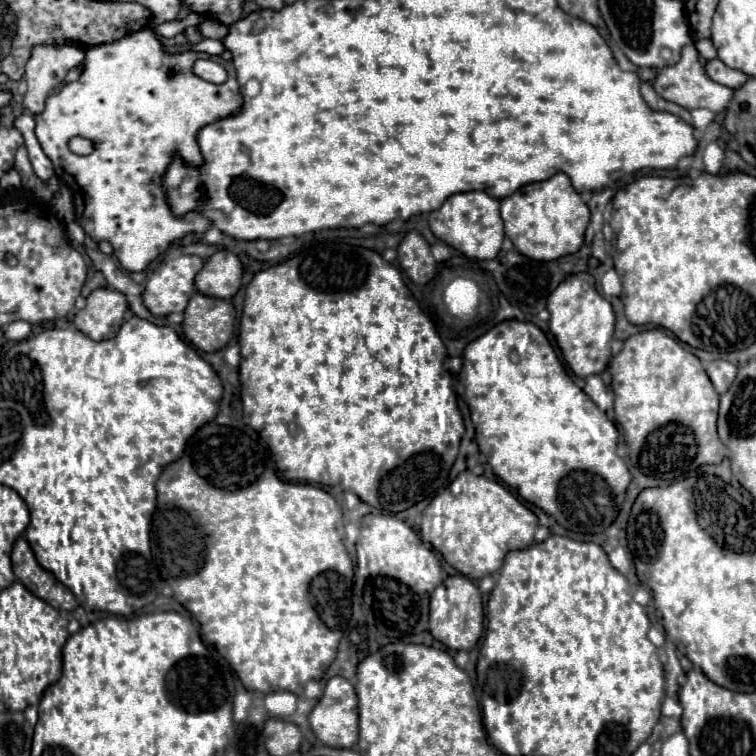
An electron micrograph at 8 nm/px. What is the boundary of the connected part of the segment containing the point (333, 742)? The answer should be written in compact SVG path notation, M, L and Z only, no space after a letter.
M341 676L331 678L325 686L321 700L317 702L317 706L313 708L313 712L309 716L309 724L311 724L311 730L315 732L315 736L323 744L327 744L331 748L353 748L357 744L357 738L359 738L357 694L355 694L353 684Z

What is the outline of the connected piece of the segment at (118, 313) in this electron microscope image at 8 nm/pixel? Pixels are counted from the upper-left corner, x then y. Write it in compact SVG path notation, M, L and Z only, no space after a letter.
M97 288L89 294L87 306L75 314L75 328L95 342L115 338L127 312L127 300L113 288Z

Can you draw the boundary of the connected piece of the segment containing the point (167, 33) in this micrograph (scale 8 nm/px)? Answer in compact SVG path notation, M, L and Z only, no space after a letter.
M175 20L175 22L165 22L165 24L159 24L159 26L155 28L155 32L157 32L159 36L163 36L163 38L171 38L171 36L183 32L183 26L179 24L179 20Z

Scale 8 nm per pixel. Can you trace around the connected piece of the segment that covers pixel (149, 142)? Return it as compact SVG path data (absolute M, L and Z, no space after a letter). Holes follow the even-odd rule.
M141 28L141 32L123 36L113 44L97 44L97 48L87 48L81 76L75 82L65 84L57 94L51 94L45 102L45 110L35 116L35 132L41 148L51 158L55 176L69 188L69 192L73 192L75 222L93 242L107 240L113 246L121 266L129 272L143 272L151 260L169 248L171 242L191 232L205 232L211 224L211 220L197 210L187 212L185 216L175 216L167 204L163 188L163 176L175 154L187 164L199 168L203 164L203 156L199 152L197 132L211 122L239 114L243 106L233 64L225 62L221 56L209 56L229 72L227 80L217 86L193 74L193 64L197 58L207 58L207 54L193 50L169 54L153 30ZM73 136L91 140L93 152L89 156L73 154L67 148L67 142Z

